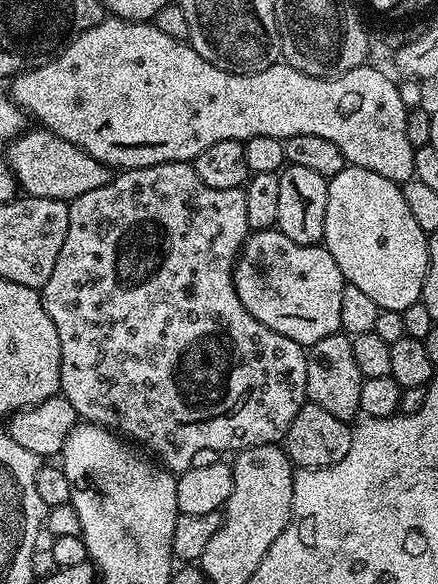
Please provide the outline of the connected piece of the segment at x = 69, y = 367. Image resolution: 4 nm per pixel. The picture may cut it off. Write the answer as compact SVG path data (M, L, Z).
M163 162L159 166L127 168L118 171L103 186L99 186L99 190L87 190L87 194L79 194L79 198L69 204L67 238L63 238L59 258L55 258L55 270L51 270L51 278L47 278L45 285L39 289L43 310L47 310L47 318L55 322L55 331L59 334L60 395L65 396L71 406L75 406L82 421L98 424L130 441L138 440L133 442L142 449L150 448L158 456L154 457L174 474L193 467L193 459L199 450L236 454L242 448L281 444L291 422L295 422L295 414L299 414L299 410L307 403L306 349L291 342L291 338L283 338L283 334L275 334L263 326L263 322L259 322L259 318L255 318L243 306L235 290L233 265L237 263L237 255L241 253L245 239L250 234L244 187L215 190L207 186L203 178L199 178L189 162Z

